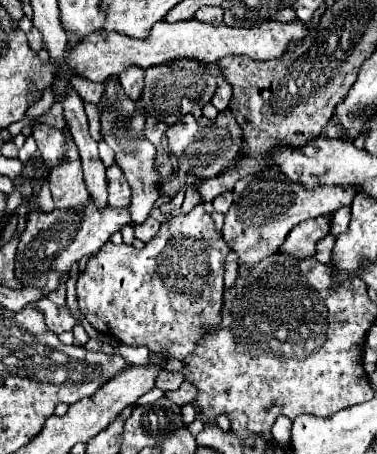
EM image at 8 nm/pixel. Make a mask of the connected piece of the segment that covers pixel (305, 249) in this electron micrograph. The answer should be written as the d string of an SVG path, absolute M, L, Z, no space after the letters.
M331 215L319 217L319 219L307 219L299 223L299 227L291 229L291 235L287 235L281 251L285 255L297 255L299 259L307 255L315 255L317 241L323 239L331 229Z

